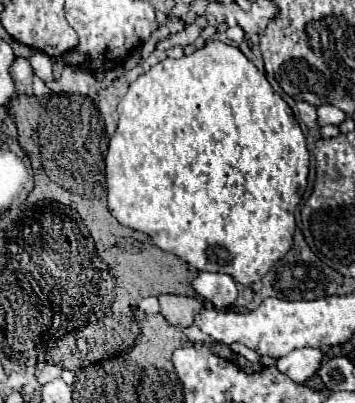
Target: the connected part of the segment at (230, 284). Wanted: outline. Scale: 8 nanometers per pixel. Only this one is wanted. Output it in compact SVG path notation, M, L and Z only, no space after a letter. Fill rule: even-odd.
M197 273L193 279L193 289L207 301L211 301L217 309L229 307L237 297L237 285L231 275L223 273Z

